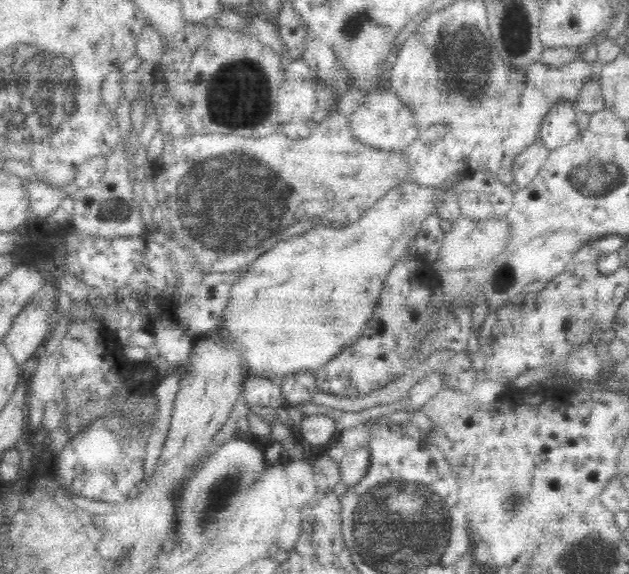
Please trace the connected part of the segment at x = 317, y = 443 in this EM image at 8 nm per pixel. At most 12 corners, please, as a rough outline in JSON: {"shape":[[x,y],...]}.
{"shape":[[322,413],[302,416],[295,435],[317,448],[343,440]]}

